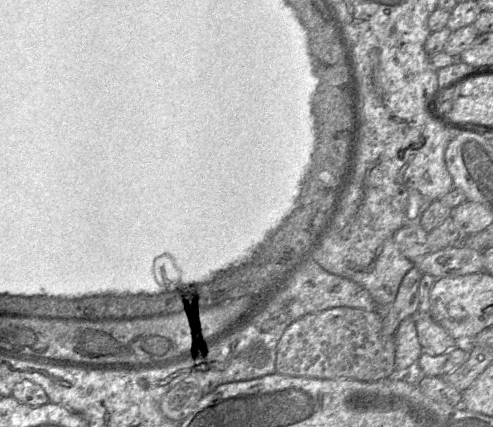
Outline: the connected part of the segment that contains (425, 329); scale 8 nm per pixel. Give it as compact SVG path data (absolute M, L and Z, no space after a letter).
M417 312L413 317L416 322L418 339L424 351L440 355L458 347L456 339L440 326L430 313Z

